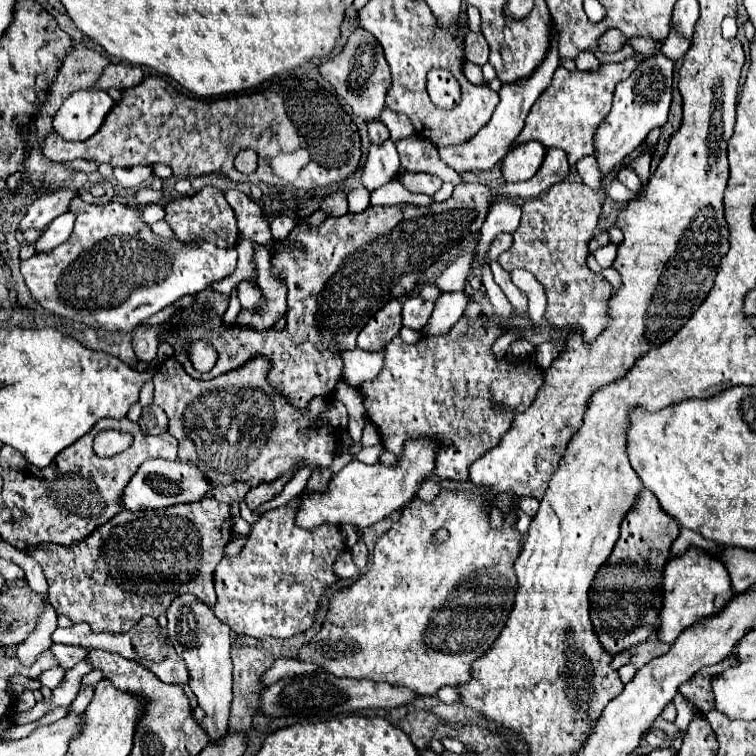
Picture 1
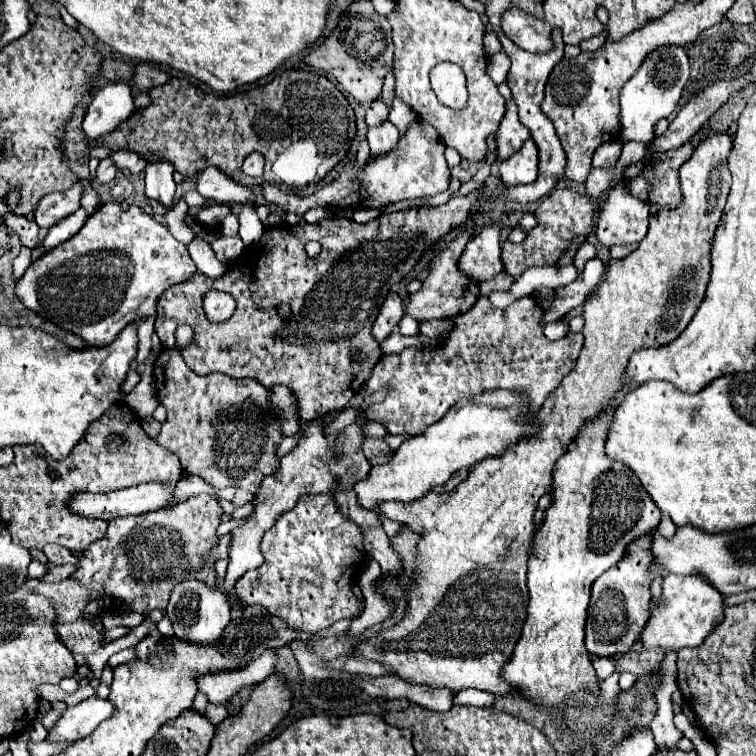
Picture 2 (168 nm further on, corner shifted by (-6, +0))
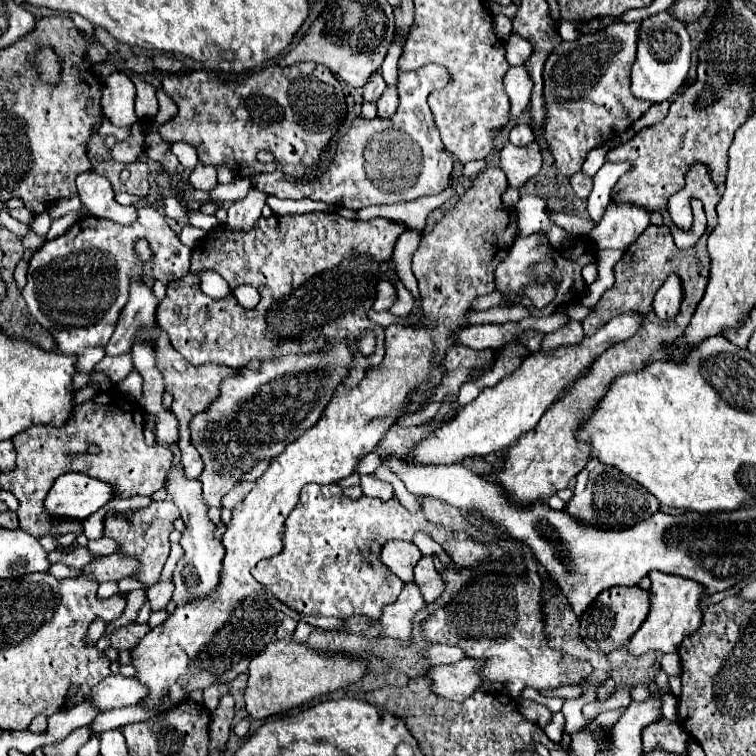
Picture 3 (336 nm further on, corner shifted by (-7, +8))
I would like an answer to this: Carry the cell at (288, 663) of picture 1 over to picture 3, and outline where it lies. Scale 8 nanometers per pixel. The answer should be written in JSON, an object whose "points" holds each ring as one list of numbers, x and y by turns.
{"points":[[432,645,428,649,428,661,432,665,448,665,448,663,454,663,454,661,460,661,464,659,466,653,460,649,460,647,450,647,450,645]]}

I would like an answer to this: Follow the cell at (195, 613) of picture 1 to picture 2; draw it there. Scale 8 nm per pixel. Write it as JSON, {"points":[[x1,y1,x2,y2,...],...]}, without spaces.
{"points":[[185,581,177,585,171,593,171,599,167,605,167,617,173,623,173,631,177,639,185,639,187,643,213,645,217,643,217,639,221,639,225,627,231,621,231,605,221,591,207,589,199,581]]}

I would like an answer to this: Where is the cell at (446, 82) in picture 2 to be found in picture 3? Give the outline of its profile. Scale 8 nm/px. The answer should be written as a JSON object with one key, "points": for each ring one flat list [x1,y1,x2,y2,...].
{"points":[[426,65,418,71,398,69,400,105,390,119,356,117,348,133,338,141,336,157,328,171,314,181,290,181,280,169,252,177,252,185,278,199,314,199,336,207,358,211,370,205,406,203,426,195,438,195,450,185,452,157,444,151,440,133,426,103,430,91,446,87,450,75,440,65]]}

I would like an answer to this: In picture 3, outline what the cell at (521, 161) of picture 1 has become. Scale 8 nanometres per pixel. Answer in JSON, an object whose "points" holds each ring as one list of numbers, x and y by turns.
{"points":[[536,141,526,147,506,143,500,151,500,169,504,171,510,187,514,189,520,189,530,177,538,175,540,167,542,167,542,155]]}

